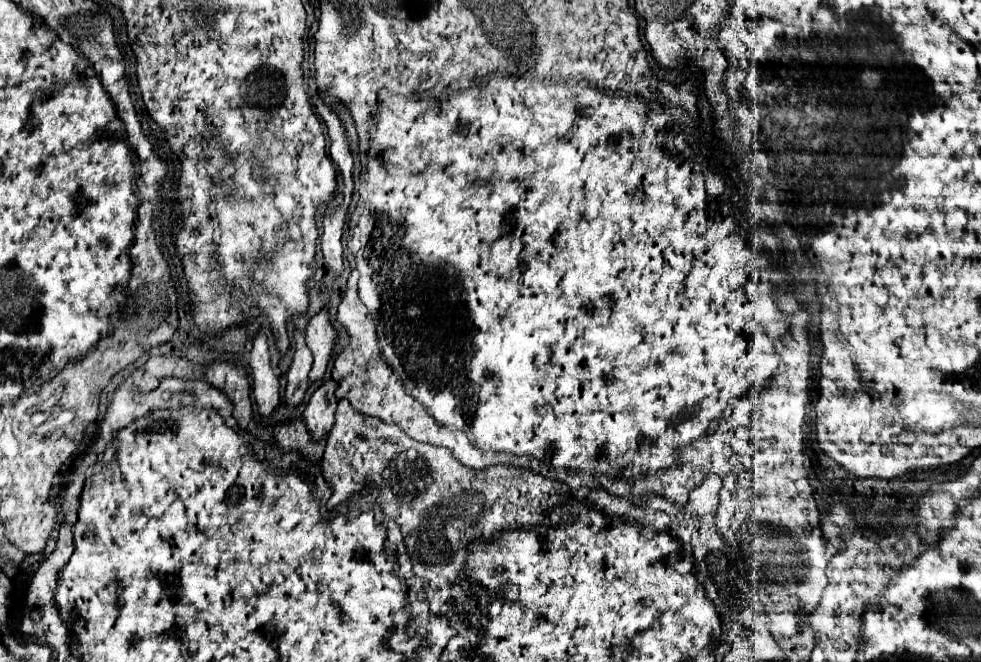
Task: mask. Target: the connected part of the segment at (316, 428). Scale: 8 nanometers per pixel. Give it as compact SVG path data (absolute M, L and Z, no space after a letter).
M327 380L319 386L319 390L313 392L303 410L303 422L311 434L311 442L319 442L329 434L335 408L337 408L335 380Z

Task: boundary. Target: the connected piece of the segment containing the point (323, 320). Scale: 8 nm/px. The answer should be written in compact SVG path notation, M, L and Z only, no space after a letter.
M323 308L317 316L311 318L305 332L305 340L309 350L313 352L313 368L327 368L333 346L337 342L337 332L329 322L327 308Z

